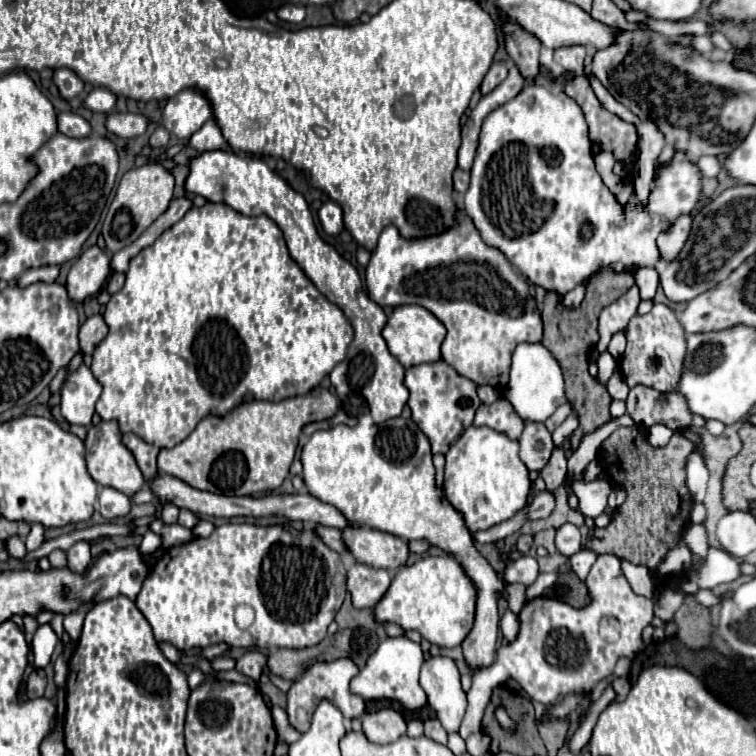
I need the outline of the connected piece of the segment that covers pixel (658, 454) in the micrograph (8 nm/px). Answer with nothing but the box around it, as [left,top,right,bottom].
[589,428,693,574]

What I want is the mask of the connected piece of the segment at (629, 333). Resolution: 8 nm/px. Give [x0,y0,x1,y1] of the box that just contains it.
[619,302,685,392]

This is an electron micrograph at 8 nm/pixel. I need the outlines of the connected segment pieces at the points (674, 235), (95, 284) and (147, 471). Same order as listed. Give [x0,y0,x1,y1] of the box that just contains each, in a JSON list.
[[657,216,691,262],[65,246,109,304],[121,434,159,482]]

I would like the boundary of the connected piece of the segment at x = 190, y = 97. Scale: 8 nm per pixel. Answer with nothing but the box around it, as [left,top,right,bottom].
[161,88,211,138]

